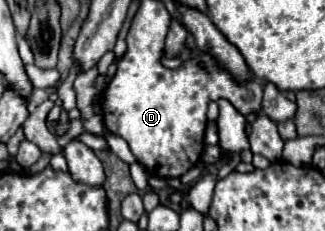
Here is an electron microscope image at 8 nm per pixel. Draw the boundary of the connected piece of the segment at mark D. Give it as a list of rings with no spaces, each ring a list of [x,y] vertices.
[[[193,51],[193,59],[179,69],[165,69],[159,61],[119,61],[117,73],[101,99],[103,121],[109,133],[123,137],[137,163],[161,179],[183,177],[203,155],[207,105],[211,99],[229,99],[241,113],[261,111],[263,87],[259,81],[239,85],[213,57]]]

